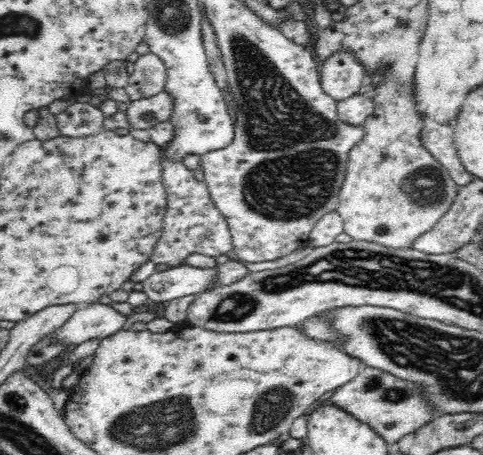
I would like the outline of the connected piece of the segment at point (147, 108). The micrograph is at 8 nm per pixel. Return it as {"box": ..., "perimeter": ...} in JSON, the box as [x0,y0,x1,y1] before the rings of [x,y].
{"box":[125,87,172,130],"perimeter":[[[162,87],[160,92],[151,97],[133,98],[128,103],[125,113],[128,115],[131,128],[148,130],[159,122],[170,119],[172,111],[171,93]]]}

